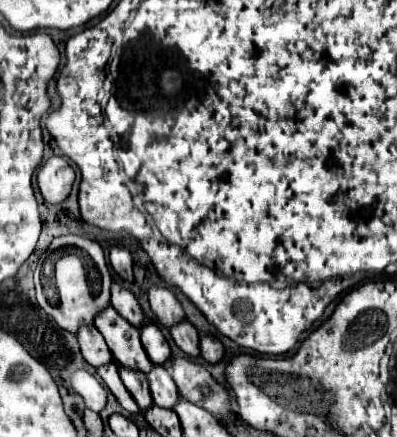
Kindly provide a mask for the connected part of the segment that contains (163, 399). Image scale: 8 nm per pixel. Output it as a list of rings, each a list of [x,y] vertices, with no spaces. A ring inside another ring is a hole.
[[[152,365],[150,373],[146,377],[148,377],[148,385],[150,385],[154,403],[158,407],[172,409],[172,405],[176,403],[176,397],[178,397],[178,389],[172,383],[172,377],[168,375],[168,371],[162,365]]]

